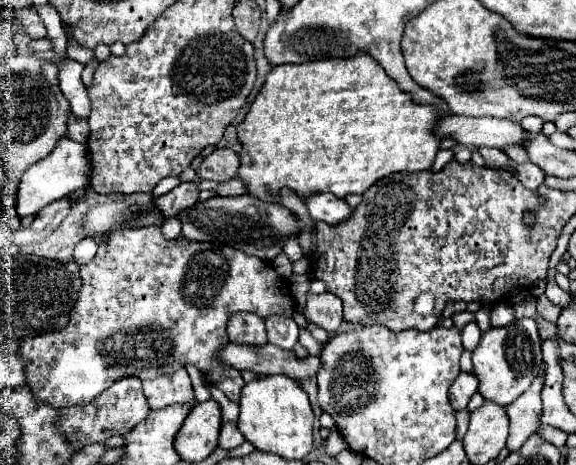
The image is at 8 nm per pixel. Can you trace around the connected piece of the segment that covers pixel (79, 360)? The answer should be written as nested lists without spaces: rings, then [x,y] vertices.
[[[161,226],[147,228],[121,228],[113,234],[101,236],[95,258],[81,266],[83,288],[73,310],[67,328],[27,338],[21,342],[17,354],[25,362],[27,384],[33,394],[55,408],[67,408],[87,404],[107,390],[117,378],[139,376],[145,378],[145,370],[161,368],[169,362],[181,366],[193,364],[201,374],[207,376],[233,402],[239,402],[241,388],[245,386],[241,372],[225,362],[217,362],[213,354],[229,342],[227,322],[237,312],[253,312],[257,316],[293,316],[293,296],[289,284],[273,270],[273,266],[261,258],[247,256],[231,246],[215,246],[213,242],[193,242],[183,236],[167,240]]]

